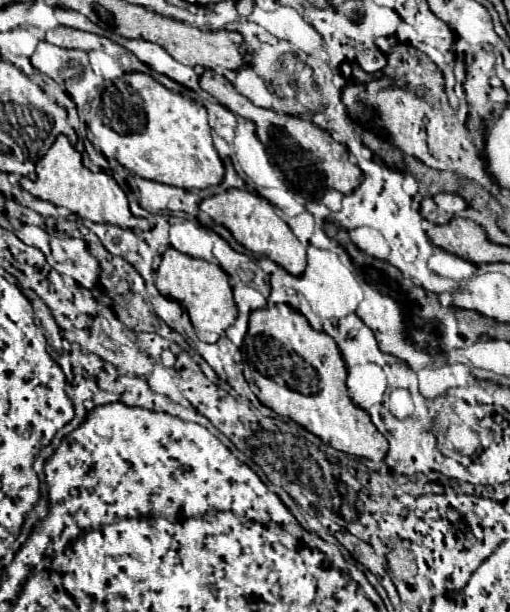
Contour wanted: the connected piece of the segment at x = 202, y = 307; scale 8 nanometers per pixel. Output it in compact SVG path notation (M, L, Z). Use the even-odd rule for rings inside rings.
M166 249L156 271L154 287L162 297L178 301L188 311L194 333L202 343L216 343L236 319L236 305L232 299L228 275L218 265L204 259L192 259L176 253L174 249Z

